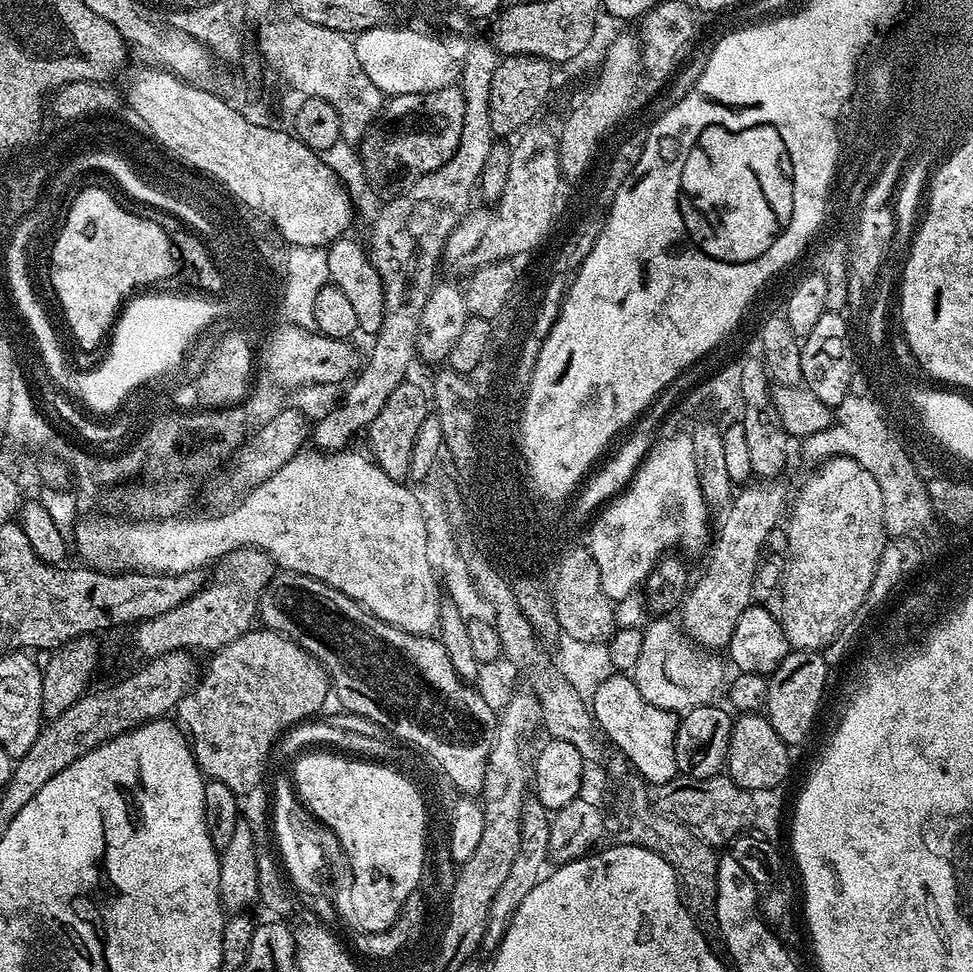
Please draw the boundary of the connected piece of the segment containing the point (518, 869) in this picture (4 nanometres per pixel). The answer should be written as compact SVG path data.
M535 794L529 795L522 806L522 830L518 855L510 865L510 875L506 877L506 882L502 882L498 894L494 894L494 902L490 902L490 914L484 931L485 949L495 950L500 947L508 929L508 921L516 913L518 906L522 906L522 898L526 898L526 894L530 894L530 890L534 890L534 886L538 886L538 882L545 875L550 864L547 846L550 841L551 822L550 809L542 806L542 802L538 802Z

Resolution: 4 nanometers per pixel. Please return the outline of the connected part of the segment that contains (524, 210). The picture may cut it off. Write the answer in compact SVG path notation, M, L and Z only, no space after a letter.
M540 122L533 123L531 126L523 129L519 133L518 139L511 145L512 157L510 158L510 174L508 175L508 181L506 182L502 194L500 195L498 203L495 205L496 212L484 212L481 216L475 216L475 214L469 214L460 221L460 225L453 230L448 239L448 245L444 247L444 260L447 263L452 263L456 268L468 268L467 270L475 270L483 266L483 264L492 264L496 260L511 261L512 256L520 256L523 252L532 252L536 247L545 243L544 231L548 228L548 222L550 217L550 210L554 210L558 201L558 197L561 195L560 184L562 185L562 177L560 174L560 149L558 147L558 136L555 131L552 132L548 128L543 128Z

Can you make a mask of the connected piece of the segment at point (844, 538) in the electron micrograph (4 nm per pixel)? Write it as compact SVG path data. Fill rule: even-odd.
M838 456L829 460L819 470L812 472L813 476L800 488L800 493L796 496L796 501L792 504L792 513L788 516L786 531L788 534L788 569L784 572L784 612L780 615L779 622L784 628L784 633L789 645L793 649L805 652L820 652L827 648L830 642L849 623L848 619L857 611L863 609L864 599L870 590L870 582L874 582L876 567L880 561L880 555L886 543L886 531L883 524L883 496L878 488L878 483L868 470L864 470L858 462L850 460L844 456Z

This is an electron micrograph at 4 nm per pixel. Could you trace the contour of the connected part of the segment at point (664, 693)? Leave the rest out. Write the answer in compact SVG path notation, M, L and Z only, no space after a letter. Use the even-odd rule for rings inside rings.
M652 618L643 625L642 655L636 663L640 668L640 679L634 683L646 702L667 712L683 714L689 708L698 708L701 704L709 703L719 688L721 691L726 680L725 661L720 661L716 654L705 655L699 647L689 643L682 635L679 623L670 619Z

